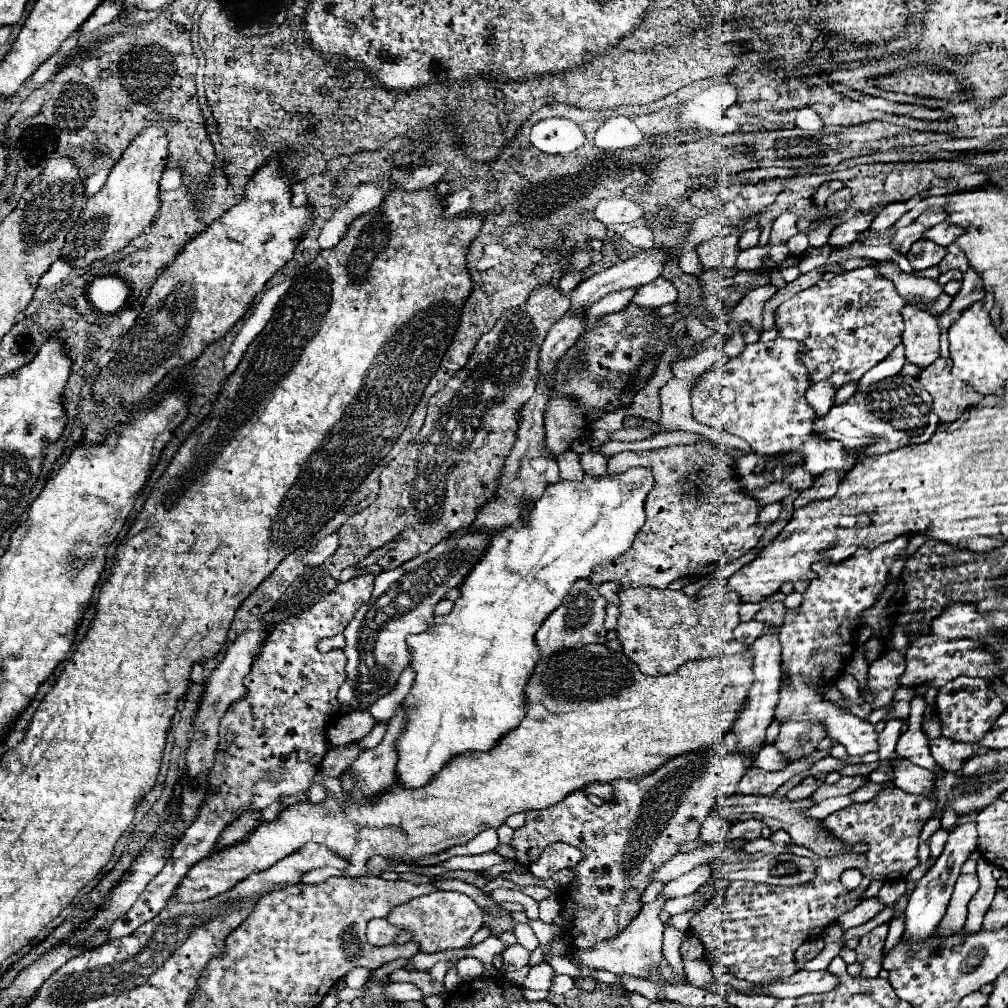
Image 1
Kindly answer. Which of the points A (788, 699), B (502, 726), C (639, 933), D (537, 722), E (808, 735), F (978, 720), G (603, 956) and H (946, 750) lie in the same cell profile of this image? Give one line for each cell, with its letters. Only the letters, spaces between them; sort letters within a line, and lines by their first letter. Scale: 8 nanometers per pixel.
A
B
C G
D
E
F
H

